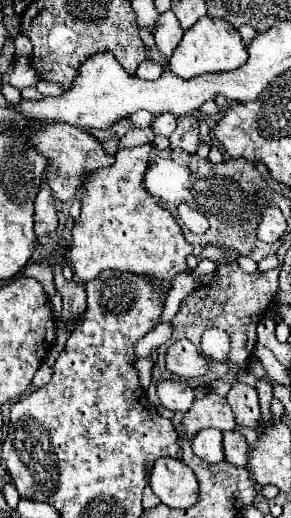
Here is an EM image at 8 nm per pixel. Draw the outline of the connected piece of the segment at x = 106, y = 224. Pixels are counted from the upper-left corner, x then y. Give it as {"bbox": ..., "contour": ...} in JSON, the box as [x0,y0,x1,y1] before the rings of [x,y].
{"bbox":[68,145,192,289],"contour":[[[154,145],[122,149],[116,153],[112,167],[96,171],[84,183],[82,211],[74,223],[72,247],[68,251],[78,279],[88,281],[104,269],[118,269],[158,277],[168,289],[172,277],[188,269],[186,255],[192,253],[192,245],[184,239],[176,219],[152,199],[142,183],[152,147]]]}

